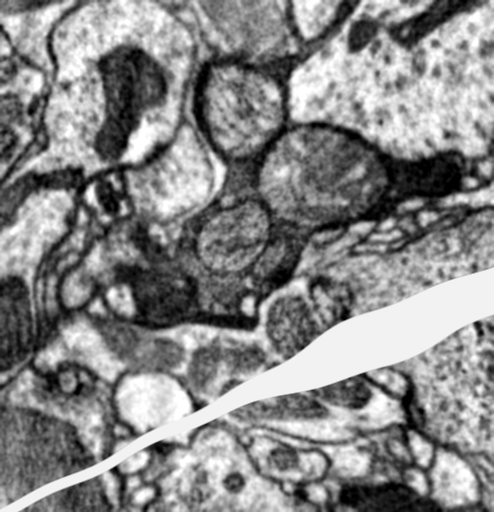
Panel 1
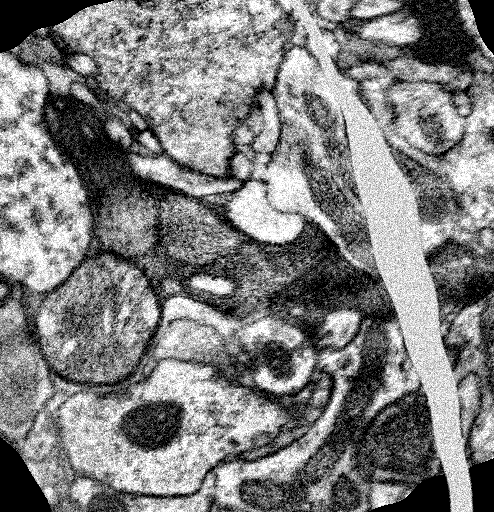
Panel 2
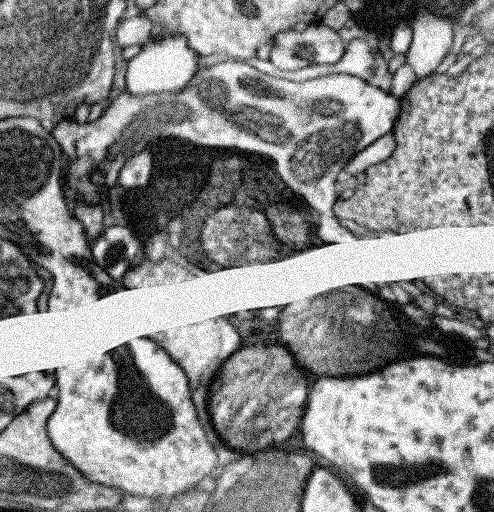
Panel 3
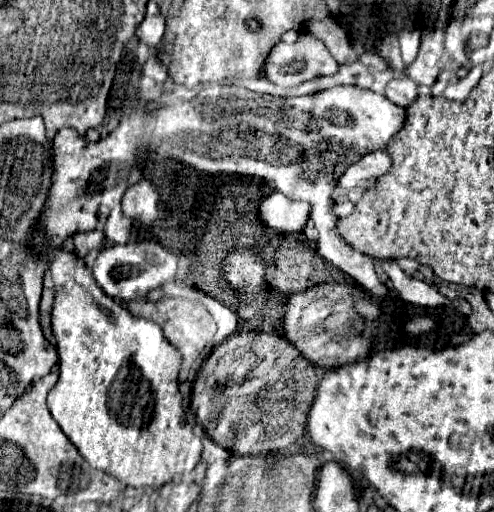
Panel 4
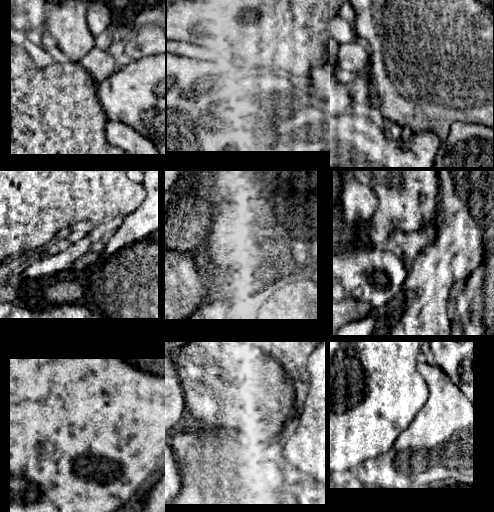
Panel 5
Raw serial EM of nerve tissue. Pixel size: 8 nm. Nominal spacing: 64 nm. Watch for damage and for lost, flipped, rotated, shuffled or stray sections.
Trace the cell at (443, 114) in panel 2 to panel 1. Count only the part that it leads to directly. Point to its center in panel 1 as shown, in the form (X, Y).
(274, 459)

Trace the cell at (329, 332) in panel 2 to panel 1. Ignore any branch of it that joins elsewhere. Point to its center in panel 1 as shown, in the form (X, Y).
(120, 297)

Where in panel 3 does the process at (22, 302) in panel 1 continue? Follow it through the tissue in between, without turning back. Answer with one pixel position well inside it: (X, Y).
(126, 418)

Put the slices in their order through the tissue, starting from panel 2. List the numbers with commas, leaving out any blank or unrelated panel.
2, 4, 5, 3, 1

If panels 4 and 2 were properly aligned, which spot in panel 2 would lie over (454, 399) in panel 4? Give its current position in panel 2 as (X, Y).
(9, 141)

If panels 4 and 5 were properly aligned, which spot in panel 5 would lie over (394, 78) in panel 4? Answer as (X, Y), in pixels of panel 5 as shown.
(108, 50)

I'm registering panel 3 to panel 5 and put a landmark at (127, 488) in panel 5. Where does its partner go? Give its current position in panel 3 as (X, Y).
(377, 493)

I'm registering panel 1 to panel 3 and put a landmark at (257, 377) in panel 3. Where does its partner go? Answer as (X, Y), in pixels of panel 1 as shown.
(243, 132)

